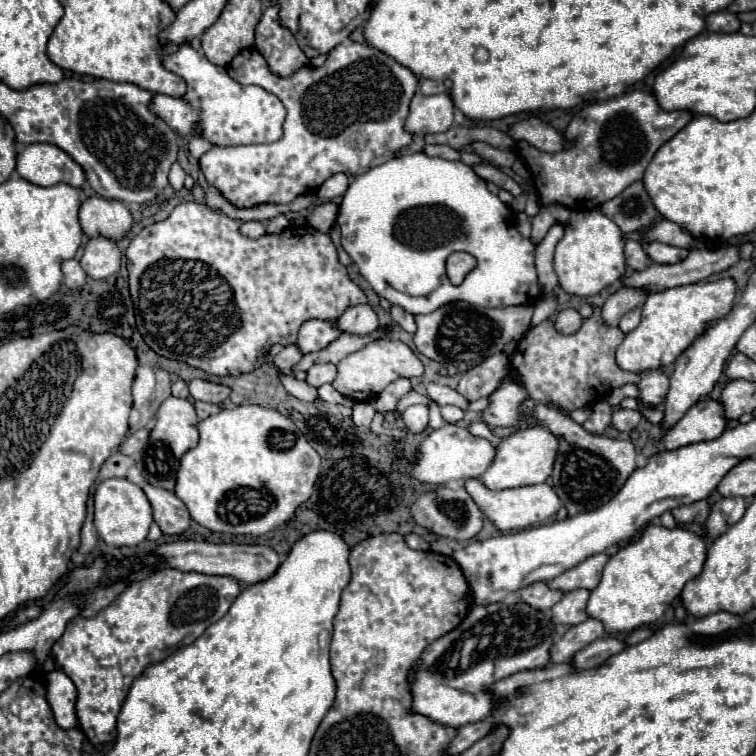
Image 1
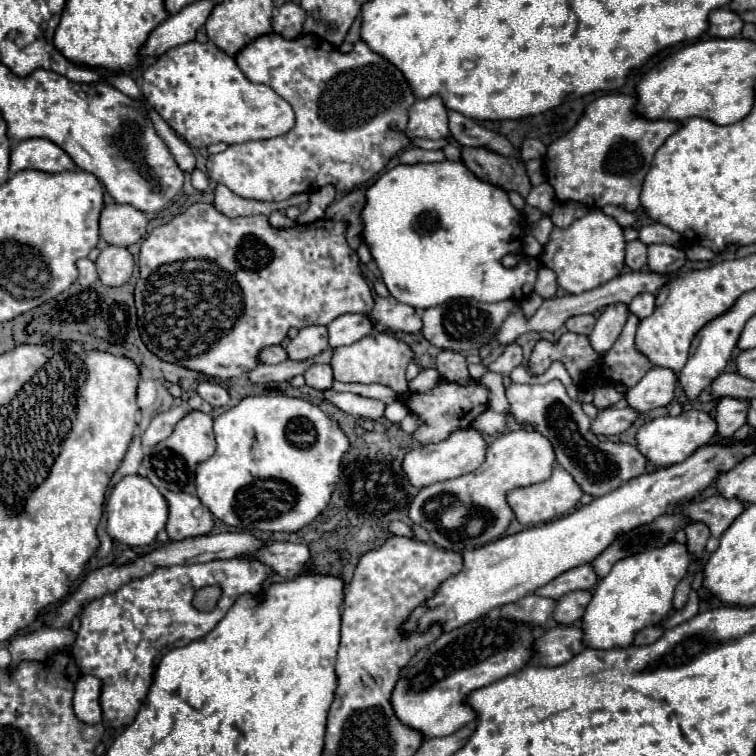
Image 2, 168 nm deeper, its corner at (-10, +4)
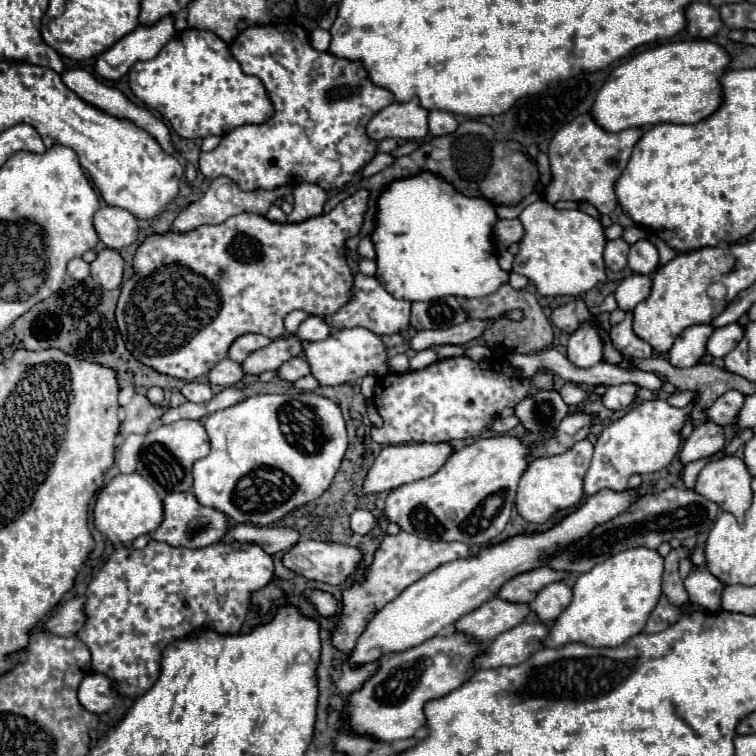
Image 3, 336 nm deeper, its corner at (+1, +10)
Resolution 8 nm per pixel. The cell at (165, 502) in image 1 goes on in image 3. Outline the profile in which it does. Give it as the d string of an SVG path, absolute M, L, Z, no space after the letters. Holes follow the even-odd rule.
M191 491L169 493L163 499L163 507L165 507L165 515L161 525L153 533L155 541L161 541L173 547L207 547L217 543L227 531L227 517L215 509L199 505Z

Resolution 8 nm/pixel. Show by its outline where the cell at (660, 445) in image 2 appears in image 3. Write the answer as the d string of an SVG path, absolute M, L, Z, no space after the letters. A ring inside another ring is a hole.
M655 399L637 405L619 421L607 425L595 443L593 461L583 485L585 495L593 495L599 489L623 491L627 487L629 475L653 473L667 467L683 445L681 429L685 427L685 417L687 409L675 409L667 405L667 401Z

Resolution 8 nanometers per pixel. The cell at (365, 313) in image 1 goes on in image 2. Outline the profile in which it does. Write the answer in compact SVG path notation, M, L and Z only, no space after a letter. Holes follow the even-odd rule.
M348 313L334 319L326 329L328 329L328 345L334 349L342 345L352 345L358 339L370 335L374 331L374 325L368 319L368 315Z

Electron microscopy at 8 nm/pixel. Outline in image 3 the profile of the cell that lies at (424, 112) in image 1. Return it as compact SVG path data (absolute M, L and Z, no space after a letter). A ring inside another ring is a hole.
M413 97L407 103L391 103L385 109L381 109L373 121L367 125L369 137L375 141L387 139L387 137L399 137L399 139L423 139L429 133L427 123L429 111L421 107L419 99Z

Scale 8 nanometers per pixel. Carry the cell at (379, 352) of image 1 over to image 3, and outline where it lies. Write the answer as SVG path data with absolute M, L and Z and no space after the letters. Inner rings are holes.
M337 329L327 339L307 343L305 345L305 359L311 365L311 373L321 381L321 385L341 385L341 383L353 383L359 377L375 375L383 377L387 375L389 363L387 363L387 349L379 335L367 331L367 329Z

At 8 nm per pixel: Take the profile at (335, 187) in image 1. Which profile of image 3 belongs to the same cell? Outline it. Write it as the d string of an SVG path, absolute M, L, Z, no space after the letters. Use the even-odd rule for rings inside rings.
M301 183L293 189L293 211L287 215L289 223L299 223L309 217L317 217L323 213L323 205L327 201L327 193L313 183Z

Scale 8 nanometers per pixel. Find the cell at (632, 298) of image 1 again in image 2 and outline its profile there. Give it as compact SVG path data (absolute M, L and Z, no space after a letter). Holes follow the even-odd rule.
M622 303L608 305L602 311L602 315L598 317L592 333L588 335L590 345L598 355L604 355L616 343L622 327L626 323L626 317L628 317L628 307L622 305Z

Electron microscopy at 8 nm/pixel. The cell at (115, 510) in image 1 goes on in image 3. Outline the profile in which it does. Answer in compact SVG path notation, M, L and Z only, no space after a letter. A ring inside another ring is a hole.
M139 473L113 477L99 493L93 509L95 527L113 543L131 543L139 535L153 533L163 517L163 503L157 491Z

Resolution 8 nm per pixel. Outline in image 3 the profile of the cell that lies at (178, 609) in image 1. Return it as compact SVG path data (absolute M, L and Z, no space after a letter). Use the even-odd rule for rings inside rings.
M149 541L145 549L121 547L91 579L85 591L85 623L77 637L91 651L91 669L109 677L113 689L123 697L147 693L159 677L161 651L199 627L213 627L219 633L237 633L251 609L251 595L263 589L273 577L273 559L259 545L217 543L205 549L173 549L171 545Z

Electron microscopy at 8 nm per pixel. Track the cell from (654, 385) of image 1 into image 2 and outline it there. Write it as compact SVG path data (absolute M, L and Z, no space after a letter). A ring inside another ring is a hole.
M666 367L650 369L634 387L626 391L626 403L638 413L664 407L672 401L676 389L676 375Z

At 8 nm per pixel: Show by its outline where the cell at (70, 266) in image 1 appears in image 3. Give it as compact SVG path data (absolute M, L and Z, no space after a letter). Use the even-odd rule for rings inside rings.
M71 259L67 263L67 275L77 281L83 281L89 275L89 263L85 263L83 259Z

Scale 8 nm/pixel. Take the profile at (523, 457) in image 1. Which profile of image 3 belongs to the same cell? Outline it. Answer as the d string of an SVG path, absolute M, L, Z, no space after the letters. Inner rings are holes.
M513 435L477 439L461 451L455 451L435 475L391 491L385 501L385 517L421 539L487 545L509 521L509 513L515 505L515 489L529 467L529 455L531 447ZM489 497L499 497L501 503L491 517L483 517Z

